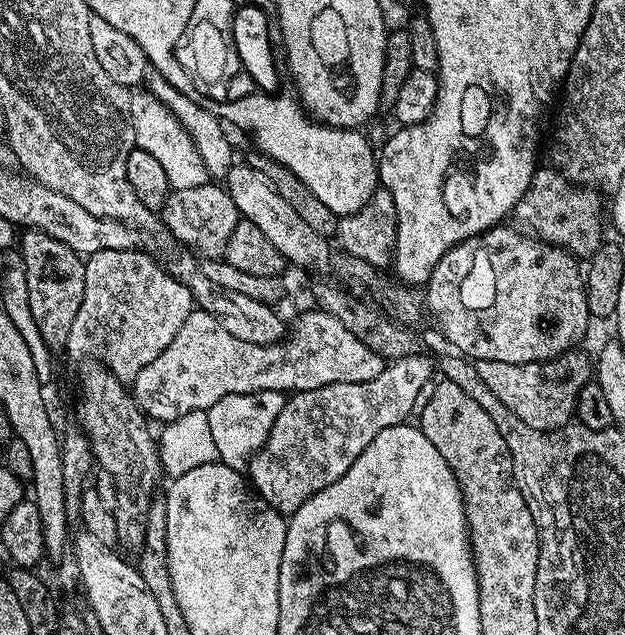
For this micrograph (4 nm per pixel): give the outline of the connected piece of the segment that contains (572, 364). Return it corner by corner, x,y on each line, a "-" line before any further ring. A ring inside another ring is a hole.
573,349
553,359
541,363
511,363
510,361
475,360
478,377
486,384
486,389
530,425
530,429
556,431
573,422
576,414
575,402
578,393
587,383
593,382
594,363
586,352

